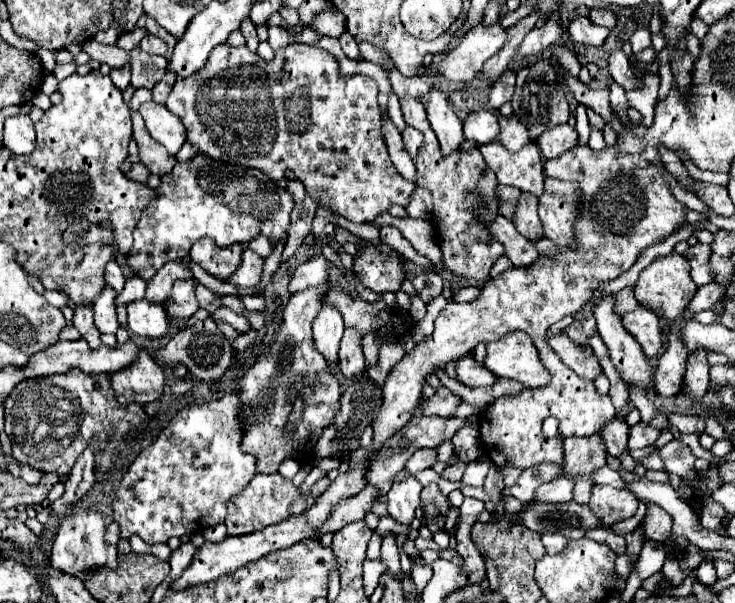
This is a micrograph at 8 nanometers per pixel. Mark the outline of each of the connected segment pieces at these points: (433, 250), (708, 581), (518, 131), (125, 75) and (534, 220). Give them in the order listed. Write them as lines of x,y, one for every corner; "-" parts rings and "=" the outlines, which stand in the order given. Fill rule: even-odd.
388,212
378,216
376,220
378,228
382,226
396,226
402,236
414,246
414,250
426,258
438,268
442,264
442,252
438,252
438,240
434,236
434,228
428,220
420,218
392,218
=
710,562
700,564
700,568
698,568
698,580
700,580
702,584
706,584
706,586
712,586
712,584
718,580
714,564
710,564
=
510,116
510,118
500,118
500,134
498,134
498,140
502,144
506,144
506,148
510,148
510,152
518,152
522,150
526,144
530,144
530,134
528,134
528,128
516,118
516,116
=
112,68
110,78
114,82
114,86
124,92
130,86
130,68
=
522,194
522,200
518,202
518,212
514,214
514,226
518,228
518,232
526,238
530,238
532,242
536,238
540,238
542,232
542,222
538,218
538,198
530,196
530,194

